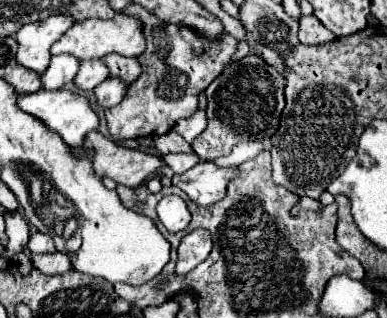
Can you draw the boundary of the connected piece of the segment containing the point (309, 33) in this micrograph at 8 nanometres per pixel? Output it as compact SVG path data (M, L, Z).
M303 16L299 24L301 24L301 28L299 28L301 44L317 46L321 42L335 40L335 34L331 30L325 30L325 26L321 26L321 22L317 22L315 16Z

